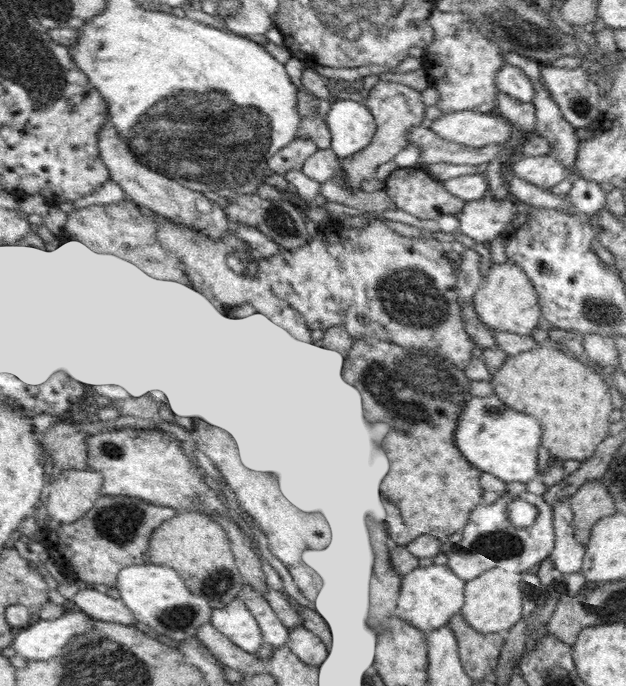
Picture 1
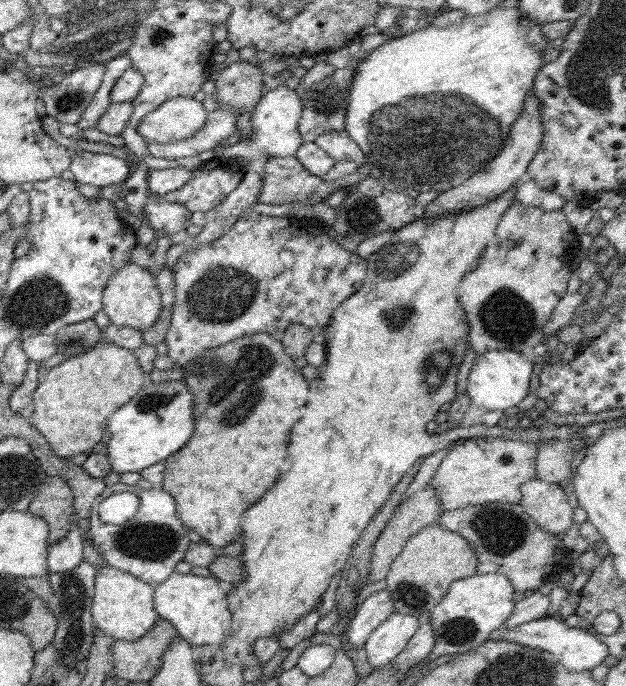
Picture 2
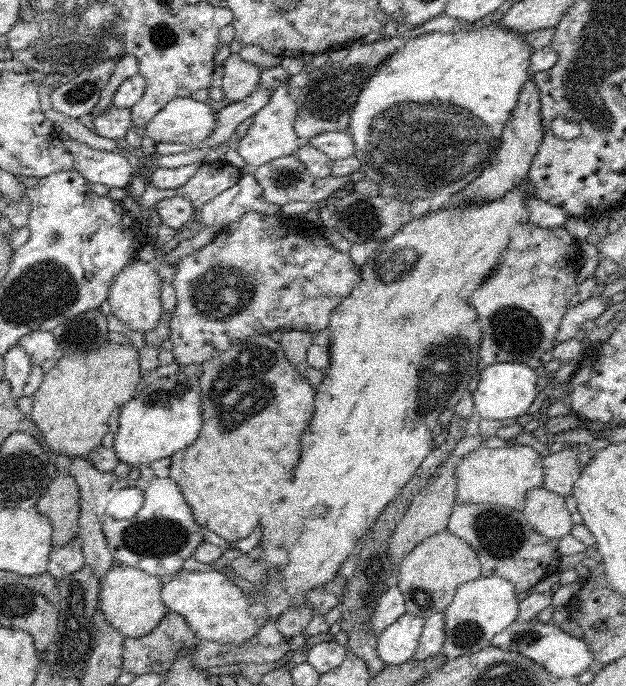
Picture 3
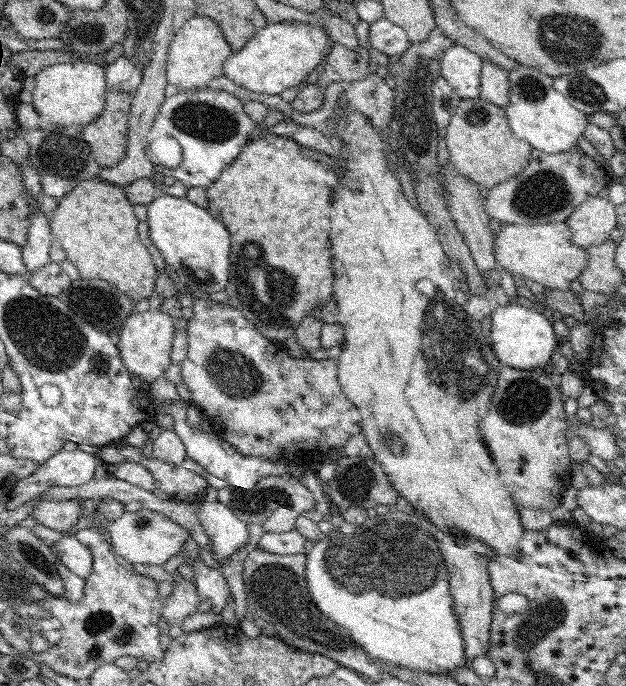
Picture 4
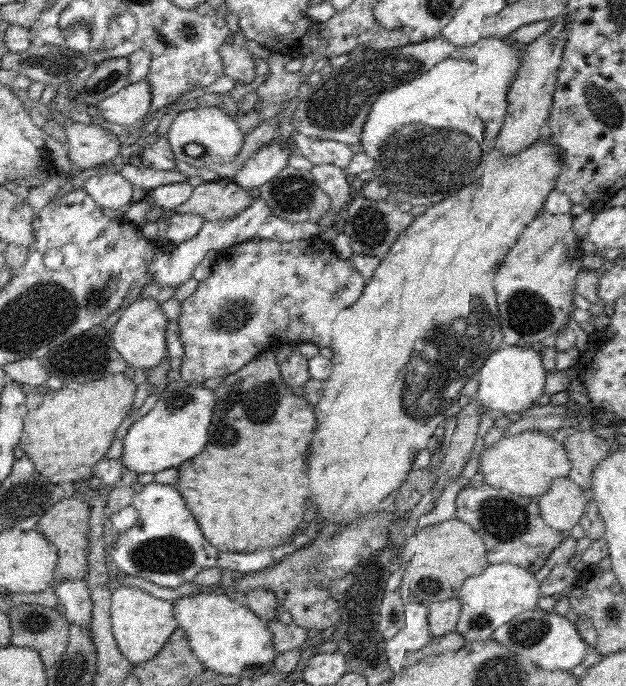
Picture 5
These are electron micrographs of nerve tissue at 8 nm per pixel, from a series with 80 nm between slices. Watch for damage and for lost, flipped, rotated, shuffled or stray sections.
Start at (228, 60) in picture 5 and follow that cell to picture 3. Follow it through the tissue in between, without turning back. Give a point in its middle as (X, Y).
(241, 79)

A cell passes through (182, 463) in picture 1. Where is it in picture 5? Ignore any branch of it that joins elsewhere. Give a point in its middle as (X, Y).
(527, 464)

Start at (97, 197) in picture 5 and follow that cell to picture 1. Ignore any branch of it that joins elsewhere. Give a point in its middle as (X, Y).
(543, 171)

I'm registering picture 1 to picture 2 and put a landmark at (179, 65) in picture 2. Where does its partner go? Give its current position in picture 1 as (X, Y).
(453, 74)

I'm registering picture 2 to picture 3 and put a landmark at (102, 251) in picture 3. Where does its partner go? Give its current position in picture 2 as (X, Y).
(101, 260)

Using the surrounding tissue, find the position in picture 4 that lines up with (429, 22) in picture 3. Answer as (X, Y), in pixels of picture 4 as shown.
(360, 678)

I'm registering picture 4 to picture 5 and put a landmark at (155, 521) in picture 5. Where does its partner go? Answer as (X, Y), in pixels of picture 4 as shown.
(198, 155)

